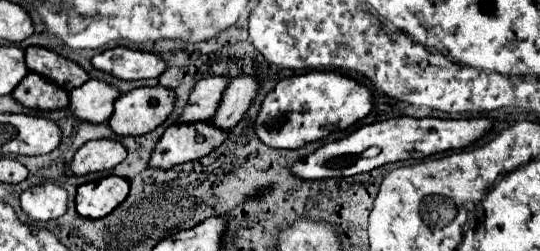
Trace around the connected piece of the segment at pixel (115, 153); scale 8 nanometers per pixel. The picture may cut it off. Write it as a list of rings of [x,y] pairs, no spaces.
[[[98,139],[82,145],[76,151],[70,169],[74,175],[88,175],[114,169],[124,159],[126,159],[126,149],[120,143],[110,139]]]

